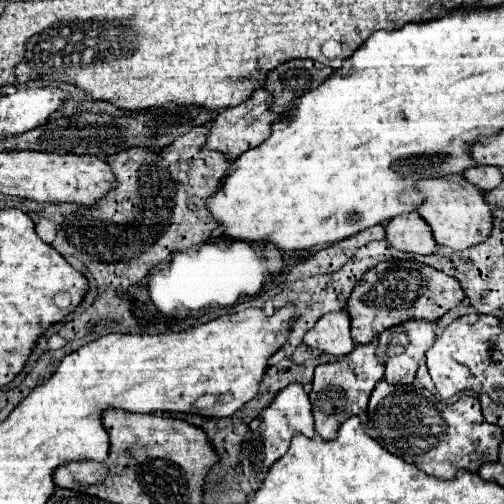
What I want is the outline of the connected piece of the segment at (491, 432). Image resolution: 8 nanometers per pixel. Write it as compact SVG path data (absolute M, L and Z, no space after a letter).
M380 380L370 396L366 432L390 454L396 454L396 456L404 458L406 462L414 464L416 468L420 468L422 472L426 472L428 476L442 478L442 480L454 478L460 468L476 472L482 464L496 462L498 460L498 444L502 442L502 430L494 424L488 424L482 418L478 398L462 396L452 404L442 404L434 398L434 394L430 394L424 388L416 388L414 384L394 386L394 384L388 384L386 380Z

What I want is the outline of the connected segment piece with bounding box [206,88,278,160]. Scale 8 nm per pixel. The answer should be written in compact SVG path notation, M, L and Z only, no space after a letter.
M254 90L250 94L250 98L234 108L226 108L222 112L218 112L212 120L212 126L208 130L208 138L206 138L206 148L210 150L218 150L222 154L226 154L230 160L238 158L242 152L254 148L260 144L260 140L270 134L270 124L272 120L278 118L278 114L270 112L270 104L272 104L272 96L266 90Z

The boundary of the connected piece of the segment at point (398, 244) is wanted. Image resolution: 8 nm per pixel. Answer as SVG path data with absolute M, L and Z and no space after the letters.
M400 214L384 224L386 240L392 248L414 252L414 254L434 254L438 244L430 236L430 226L416 214Z

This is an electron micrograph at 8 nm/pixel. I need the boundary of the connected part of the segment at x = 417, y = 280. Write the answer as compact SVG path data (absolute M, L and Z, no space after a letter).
M388 260L370 268L364 278L354 286L348 298L348 314L352 322L352 338L356 344L368 344L382 330L392 324L406 320L438 320L450 308L458 306L464 300L464 292L458 280L434 270L426 264L414 260Z

